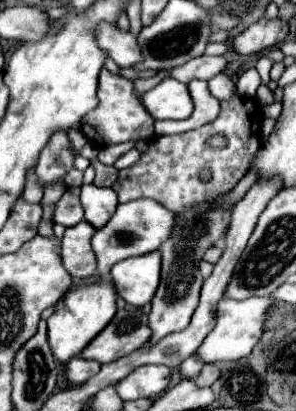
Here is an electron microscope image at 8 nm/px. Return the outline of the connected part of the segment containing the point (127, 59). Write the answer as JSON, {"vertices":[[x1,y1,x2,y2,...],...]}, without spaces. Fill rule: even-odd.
{"vertices":[[99,22,95,28,95,38,99,48,105,50,121,68,131,68,141,58,137,38,129,30,121,30,109,22]]}

